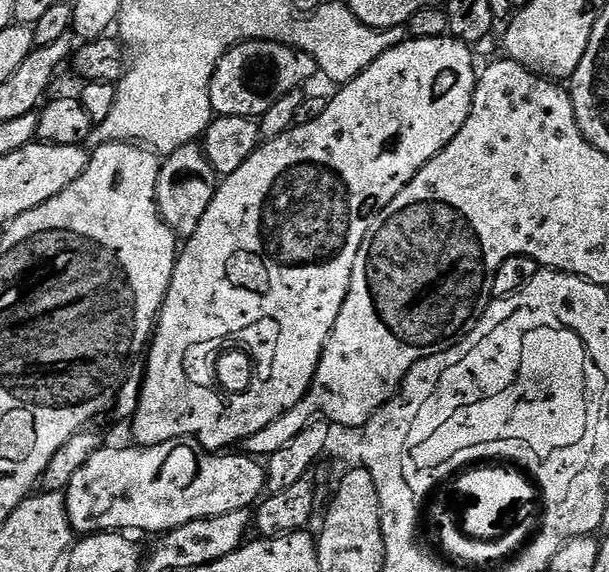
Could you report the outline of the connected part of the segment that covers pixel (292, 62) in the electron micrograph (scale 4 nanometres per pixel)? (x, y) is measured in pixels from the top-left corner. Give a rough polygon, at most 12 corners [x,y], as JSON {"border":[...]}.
{"border":[[242,41],[211,79],[222,117],[260,119],[318,76],[278,41]]}

